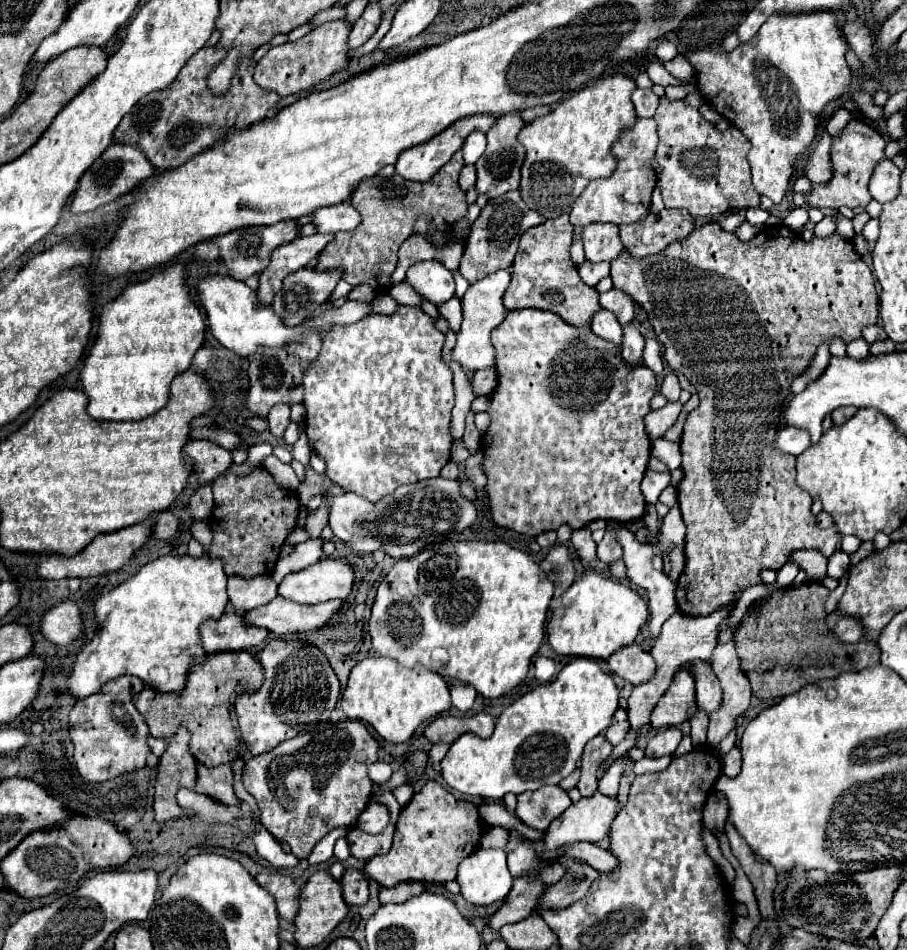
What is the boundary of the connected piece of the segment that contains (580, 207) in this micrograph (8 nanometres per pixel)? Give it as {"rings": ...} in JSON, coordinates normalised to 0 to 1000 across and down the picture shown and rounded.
{"rings":[[[702,123],[702,127],[682,142],[680,151],[674,157],[680,169],[680,178],[669,188],[649,191],[645,201],[633,213],[627,226],[630,236],[633,239],[644,239],[655,234],[685,237],[685,235],[705,233],[718,216],[718,203],[724,193],[724,183],[720,178],[720,165],[722,165],[724,151],[727,151],[727,144],[724,144],[722,127]]]}

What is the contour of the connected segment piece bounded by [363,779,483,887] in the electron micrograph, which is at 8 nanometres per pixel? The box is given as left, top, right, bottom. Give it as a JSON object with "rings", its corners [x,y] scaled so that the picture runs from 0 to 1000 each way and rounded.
{"rings":[[[473,820],[466,831],[460,833],[455,841],[442,852],[431,896],[402,906],[400,919],[420,934],[433,934],[442,927],[493,929],[502,925],[504,911],[508,904],[521,898],[530,879],[533,873],[524,847],[502,841],[482,822]]]}

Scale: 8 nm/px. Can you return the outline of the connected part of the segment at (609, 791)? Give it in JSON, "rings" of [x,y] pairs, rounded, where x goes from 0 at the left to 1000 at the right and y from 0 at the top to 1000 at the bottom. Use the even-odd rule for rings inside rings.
{"rings":[[[687,795],[682,797],[671,809],[669,814],[665,816],[665,820],[660,820],[660,833],[665,837],[680,837],[680,828],[682,828],[682,820],[685,820],[685,814],[689,809],[689,805],[693,803],[693,795]]]}

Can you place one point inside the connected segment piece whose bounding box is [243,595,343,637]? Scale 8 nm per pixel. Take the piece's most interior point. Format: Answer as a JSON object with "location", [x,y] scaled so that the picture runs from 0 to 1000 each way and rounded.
{"location":[310,649]}

